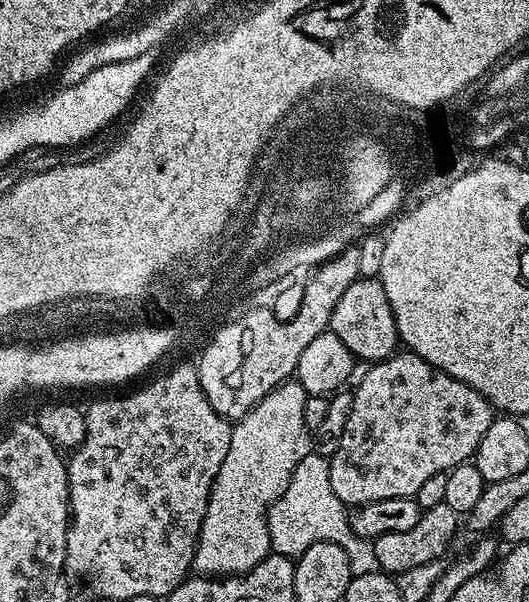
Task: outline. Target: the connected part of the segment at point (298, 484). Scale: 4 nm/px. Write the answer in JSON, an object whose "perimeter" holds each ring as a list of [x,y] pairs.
{"perimeter":[[[315,450],[308,451],[307,456],[297,462],[289,486],[267,509],[267,525],[272,549],[280,556],[297,558],[305,550],[309,550],[309,546],[326,540],[341,545],[352,565],[359,566],[369,556],[368,541],[355,535],[355,531],[351,529],[348,505],[333,492],[328,457],[319,455]]]}

